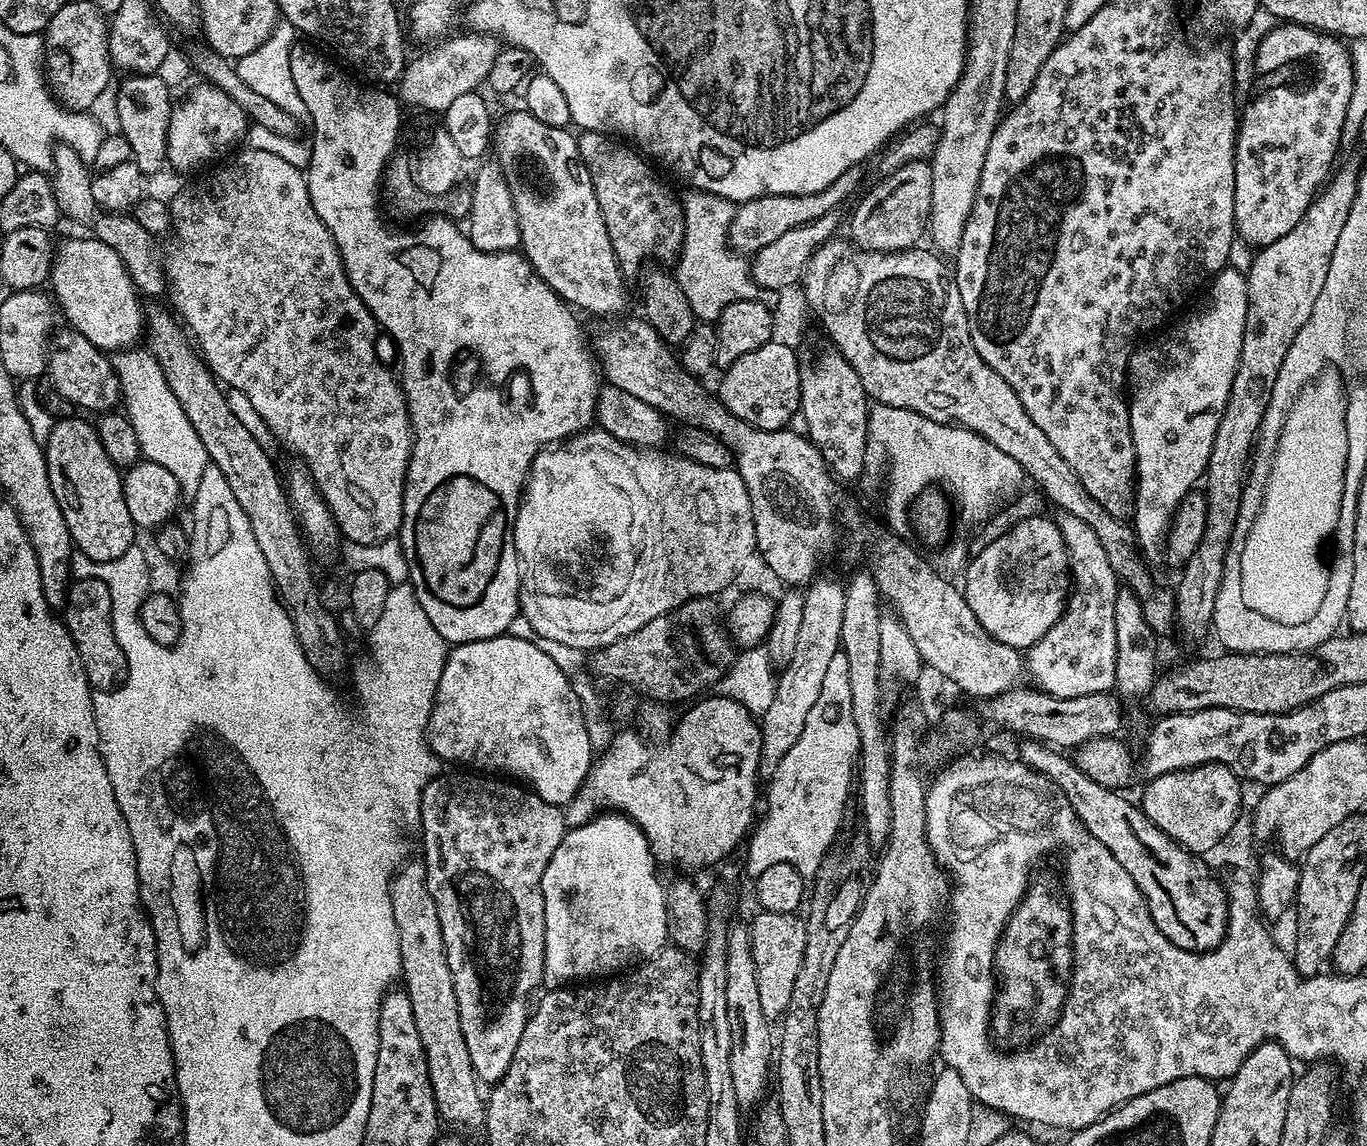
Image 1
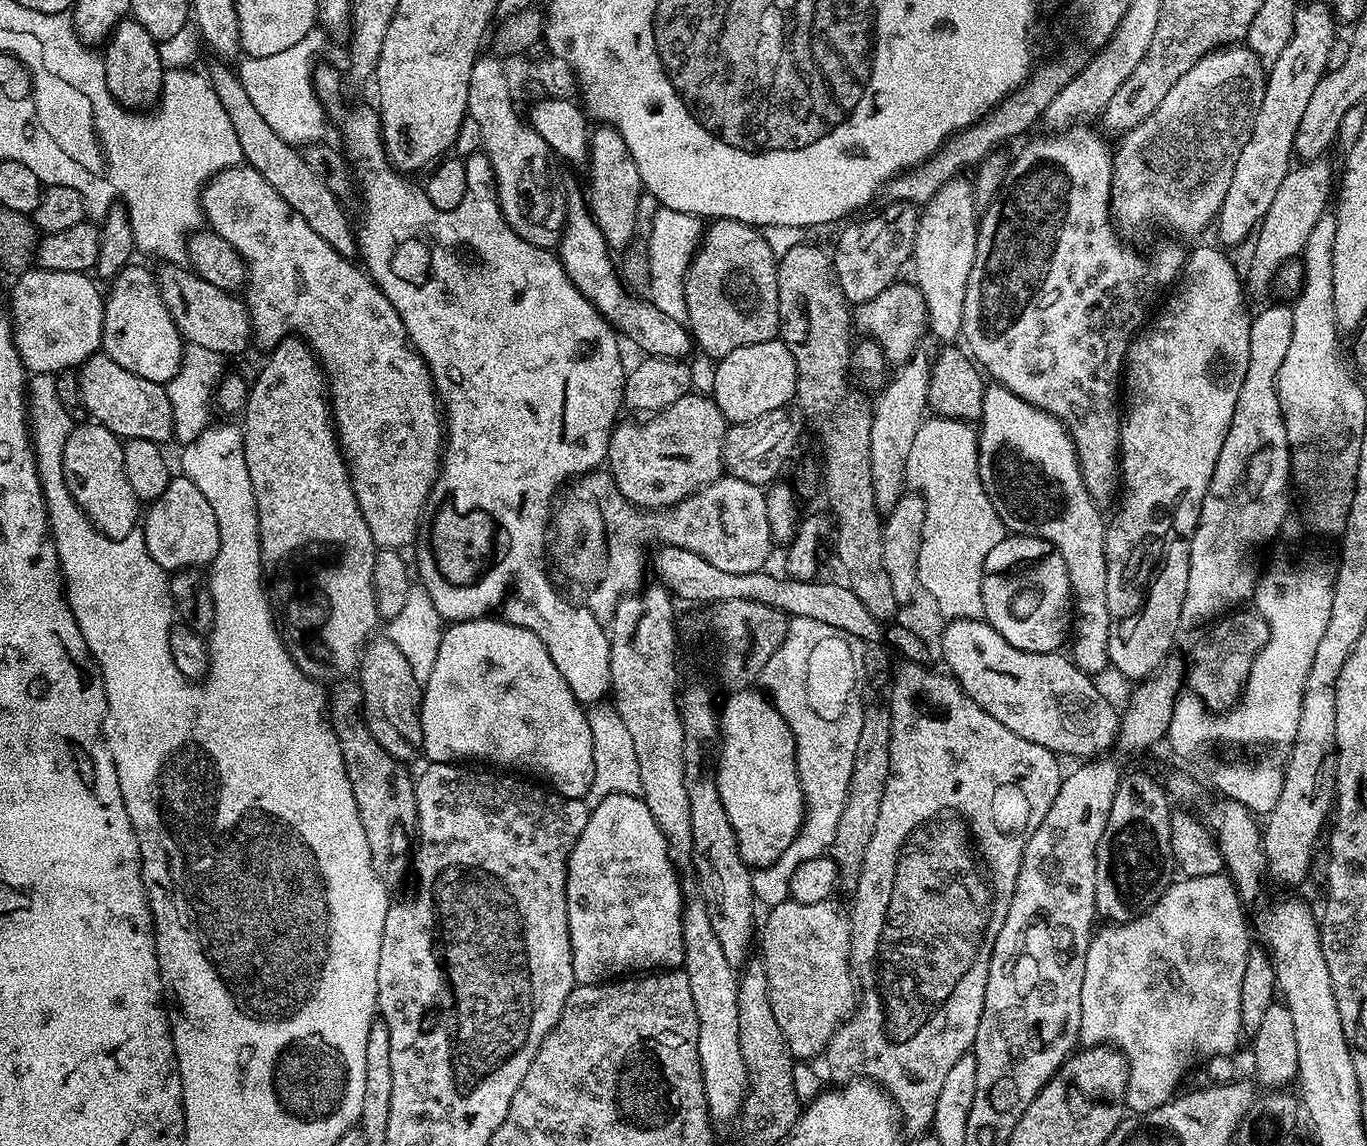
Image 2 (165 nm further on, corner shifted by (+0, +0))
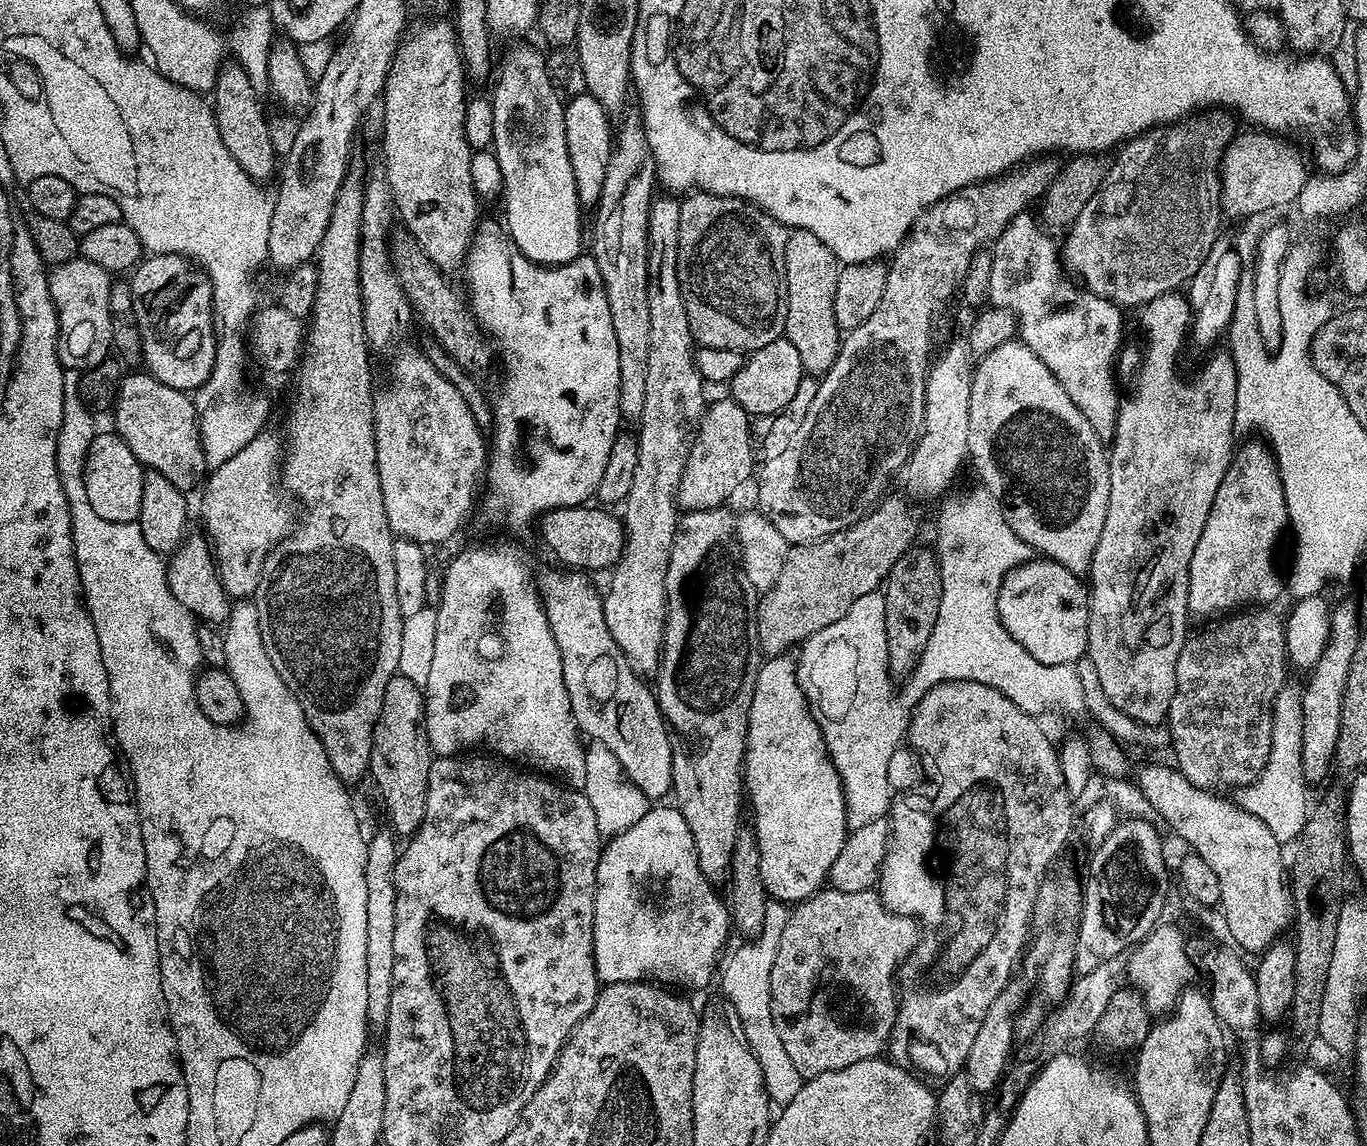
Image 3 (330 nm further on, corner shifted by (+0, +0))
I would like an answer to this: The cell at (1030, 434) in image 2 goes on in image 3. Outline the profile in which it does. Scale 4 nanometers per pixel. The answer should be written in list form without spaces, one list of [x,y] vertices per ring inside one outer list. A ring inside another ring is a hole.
[[[1018,338],[1002,342],[994,350],[987,352],[985,356],[979,357],[978,363],[975,365],[972,374],[972,389],[970,390],[968,456],[970,464],[976,467],[976,472],[980,475],[979,483],[1000,503],[1000,509],[1010,530],[1014,530],[1014,534],[1018,534],[1018,538],[1022,538],[1022,542],[1029,544],[1033,553],[1043,554],[1054,562],[1066,566],[1066,570],[1070,570],[1075,576],[1087,577],[1092,566],[1094,550],[1098,546],[1098,538],[1102,534],[1102,526],[1106,522],[1106,510],[1110,502],[1110,474],[1108,473],[1106,444],[1105,441],[1098,438],[1098,434],[1094,434],[1094,426],[1090,426],[1090,422],[1086,422],[1086,414],[1082,414],[1082,410],[1078,410],[1078,406],[1074,406],[1074,402],[1070,402],[1070,394],[1066,394],[1066,390],[1062,390],[1062,382],[1058,382],[1058,378],[1054,378],[1050,366],[1046,366],[1046,362],[1042,362],[1042,358],[1038,358],[1038,354],[1034,354],[1034,350],[1030,350],[1030,346],[1026,346]]]

